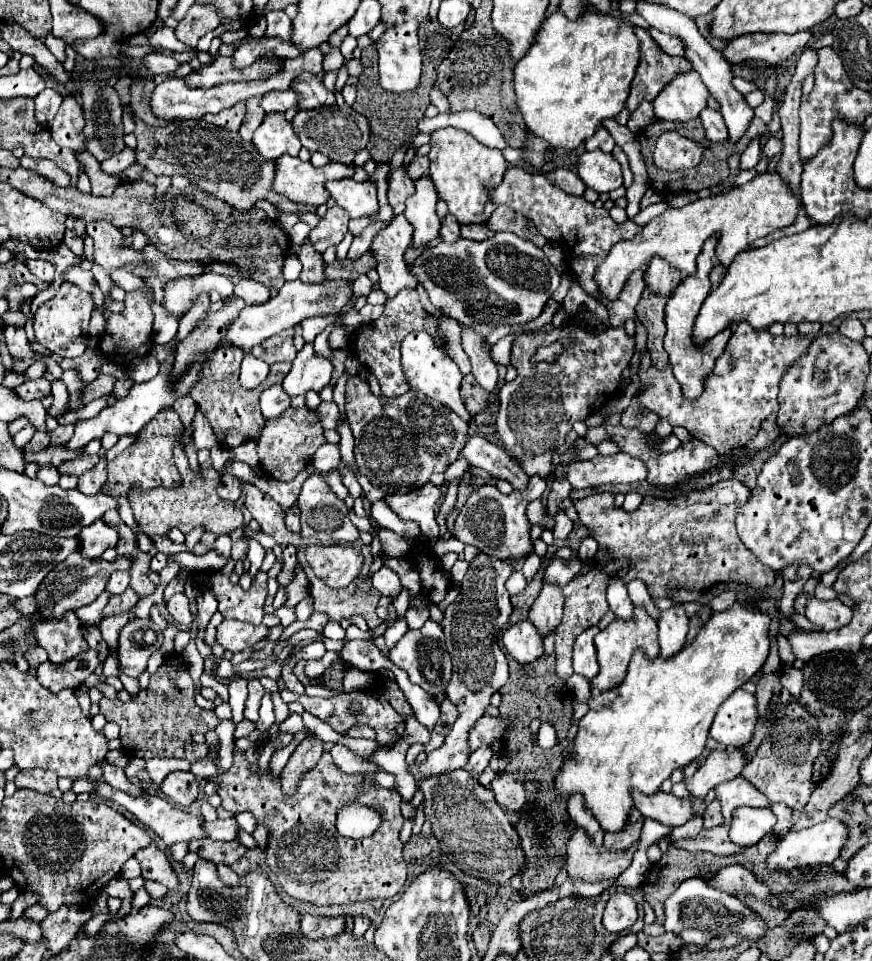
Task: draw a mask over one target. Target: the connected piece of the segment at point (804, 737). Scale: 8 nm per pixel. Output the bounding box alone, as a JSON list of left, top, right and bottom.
[741,699,821,809]

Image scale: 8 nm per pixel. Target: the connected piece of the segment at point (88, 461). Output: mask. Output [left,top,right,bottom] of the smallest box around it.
[59,455,99,475]

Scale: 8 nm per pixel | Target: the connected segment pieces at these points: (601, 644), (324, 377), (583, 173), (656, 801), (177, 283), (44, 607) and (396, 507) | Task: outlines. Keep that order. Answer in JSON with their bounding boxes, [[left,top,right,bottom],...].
[[591,609,659,691],[283,343,333,395],[577,151,623,193],[635,793,693,827],[163,273,233,319],[33,553,129,619],[383,483,441,541]]

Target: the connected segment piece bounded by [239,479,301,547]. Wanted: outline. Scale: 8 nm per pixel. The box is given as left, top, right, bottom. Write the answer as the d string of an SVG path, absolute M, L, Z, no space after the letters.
M241 481L241 493L245 495L245 507L251 511L251 515L261 523L261 531L265 535L271 535L277 543L291 543L299 547L301 537L287 531L285 527L285 513L283 509L263 491L259 491L255 485Z

